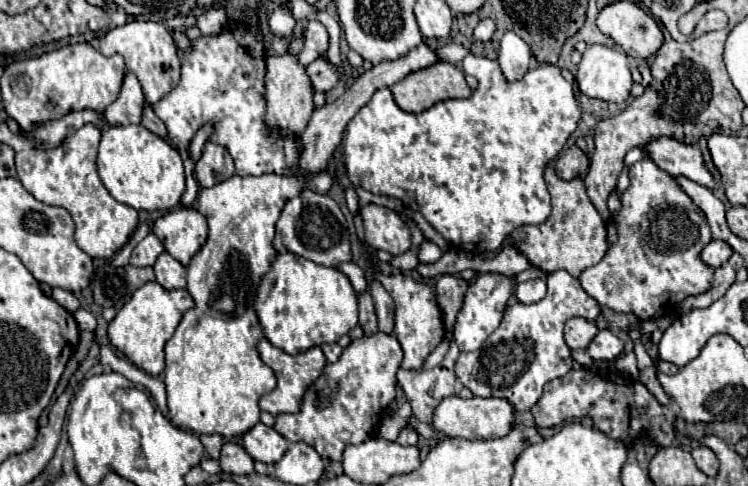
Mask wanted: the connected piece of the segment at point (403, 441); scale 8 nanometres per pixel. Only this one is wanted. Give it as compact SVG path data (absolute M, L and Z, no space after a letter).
M406 427L406 429L400 431L400 435L398 435L396 441L398 441L400 445L416 445L416 441L418 441L418 433L416 433L414 427Z

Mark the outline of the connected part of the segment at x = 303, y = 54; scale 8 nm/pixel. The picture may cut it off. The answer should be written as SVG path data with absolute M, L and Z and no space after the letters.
M308 21L304 35L304 49L298 53L298 61L302 65L310 65L314 59L328 53L328 49L330 49L330 39L326 27L320 21Z

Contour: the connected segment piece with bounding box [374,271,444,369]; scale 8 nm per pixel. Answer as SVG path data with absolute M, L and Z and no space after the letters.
M380 271L374 273L374 277L384 285L384 289L390 293L390 297L396 303L396 327L394 337L400 341L404 349L404 361L402 369L420 369L426 361L426 357L436 349L436 345L444 337L444 323L442 323L442 311L436 301L436 293L428 283L416 281L408 275L382 275Z

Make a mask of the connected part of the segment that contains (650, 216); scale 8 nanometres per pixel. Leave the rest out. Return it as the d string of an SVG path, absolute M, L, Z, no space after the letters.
M650 159L638 161L628 171L630 187L622 195L622 209L614 217L618 223L618 241L608 249L604 259L580 273L580 285L600 305L612 311L634 313L640 321L658 319L672 313L678 303L688 295L704 293L712 283L712 267L702 267L700 251L712 241L708 221L696 203L676 187L676 179L666 171L660 171Z

